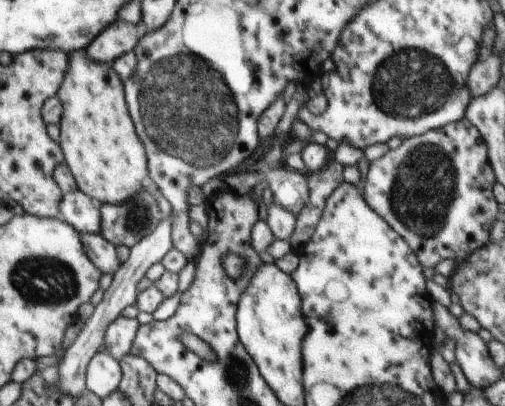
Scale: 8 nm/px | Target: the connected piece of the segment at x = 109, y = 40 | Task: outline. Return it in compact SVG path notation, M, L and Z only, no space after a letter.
M118 19L92 40L86 54L94 62L112 65L120 56L133 52L138 40L138 26Z

